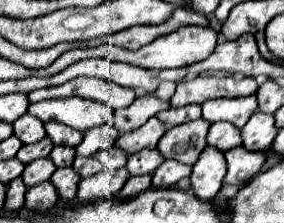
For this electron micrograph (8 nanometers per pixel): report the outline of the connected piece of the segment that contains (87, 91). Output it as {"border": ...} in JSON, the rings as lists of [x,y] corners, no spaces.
{"border":[[[73,78],[71,82],[65,82],[55,88],[33,90],[29,94],[29,102],[41,102],[41,100],[49,100],[49,98],[67,98],[67,96],[81,96],[81,98],[89,98],[89,100],[99,100],[99,102],[109,104],[113,110],[127,108],[137,98],[135,90],[117,86],[111,80]]]}

